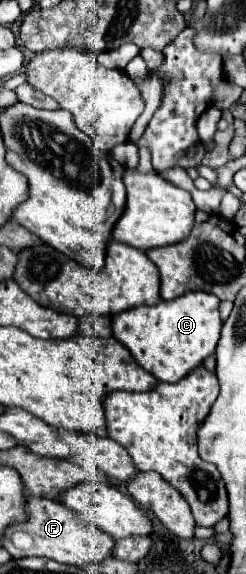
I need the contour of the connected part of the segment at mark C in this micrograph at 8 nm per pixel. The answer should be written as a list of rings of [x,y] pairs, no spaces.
[[[187,291],[171,301],[159,301],[155,305],[133,307],[111,317],[113,337],[121,341],[135,361],[147,369],[153,377],[165,383],[183,379],[189,371],[199,367],[205,357],[215,353],[215,345],[221,335],[219,297],[205,291]]]

